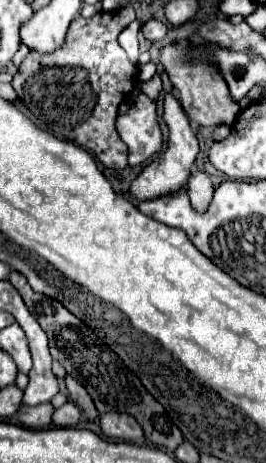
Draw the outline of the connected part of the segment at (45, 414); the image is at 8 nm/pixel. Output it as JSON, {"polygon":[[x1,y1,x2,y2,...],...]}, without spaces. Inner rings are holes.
{"polygon":[[43,403,43,405,21,405,19,409,19,421,21,425,29,427,29,429,45,429,51,425,51,415,53,415,53,405,51,403]]}

